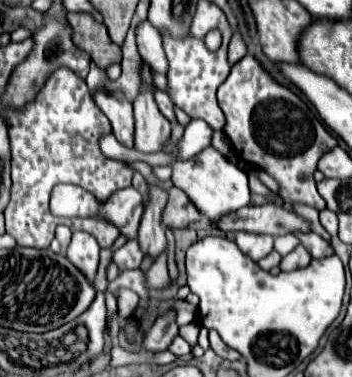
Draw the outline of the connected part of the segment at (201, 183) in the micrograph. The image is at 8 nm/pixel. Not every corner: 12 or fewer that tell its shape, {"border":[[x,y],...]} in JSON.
{"border":[[209,147],[173,183],[213,223],[251,205],[247,175]]}

